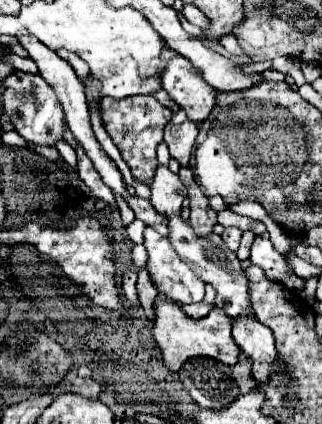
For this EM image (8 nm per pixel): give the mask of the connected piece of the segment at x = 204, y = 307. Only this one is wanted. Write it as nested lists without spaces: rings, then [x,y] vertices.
[[[206,284],[206,296],[204,296],[204,300],[198,302],[198,304],[184,306],[184,312],[188,312],[188,316],[192,316],[192,318],[202,318],[202,316],[206,316],[214,308],[214,300],[216,300],[216,290],[208,288],[208,284]]]

